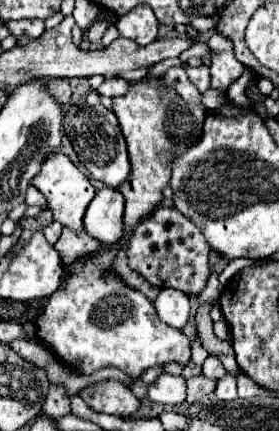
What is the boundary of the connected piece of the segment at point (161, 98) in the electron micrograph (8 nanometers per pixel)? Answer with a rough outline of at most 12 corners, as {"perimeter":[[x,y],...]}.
{"perimeter":[[162,77],[112,99],[130,157],[124,231],[160,205],[206,109]]}

